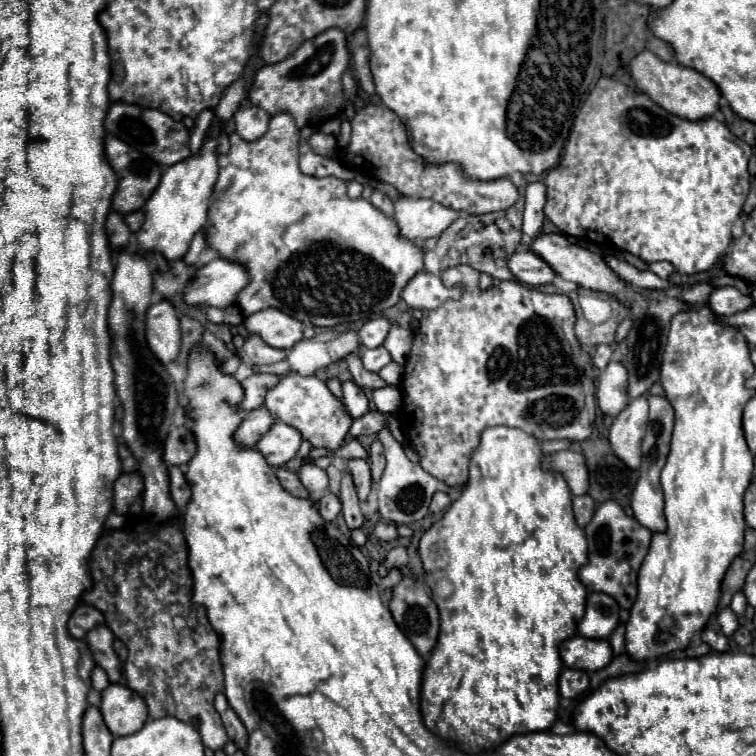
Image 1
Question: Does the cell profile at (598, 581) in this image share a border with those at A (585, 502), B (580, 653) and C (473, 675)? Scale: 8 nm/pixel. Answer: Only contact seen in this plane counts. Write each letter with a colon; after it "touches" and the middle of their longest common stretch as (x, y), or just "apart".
A: touches (592, 516)
B: apart
C: touches (584, 563)

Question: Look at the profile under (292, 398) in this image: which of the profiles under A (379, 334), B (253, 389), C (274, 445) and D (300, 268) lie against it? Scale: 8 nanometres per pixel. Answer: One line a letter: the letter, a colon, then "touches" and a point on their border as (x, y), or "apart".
A: apart
B: touches (269, 389)
C: touches (291, 427)
D: apart

